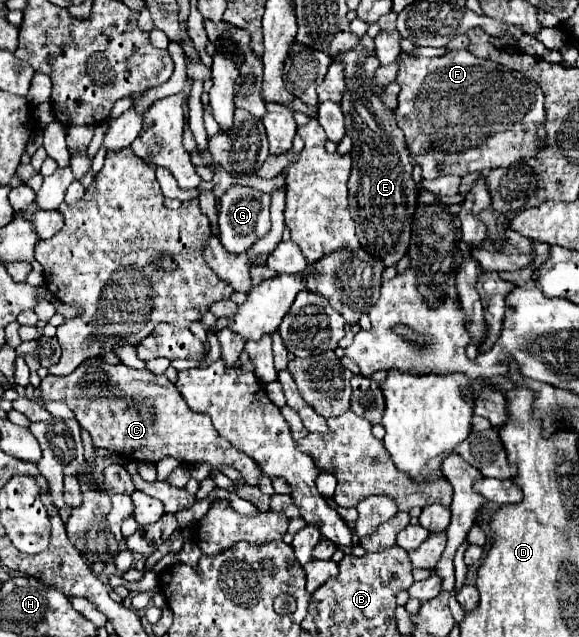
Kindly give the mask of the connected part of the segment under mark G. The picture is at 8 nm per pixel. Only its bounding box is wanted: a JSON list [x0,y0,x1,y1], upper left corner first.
[219,185,271,255]

